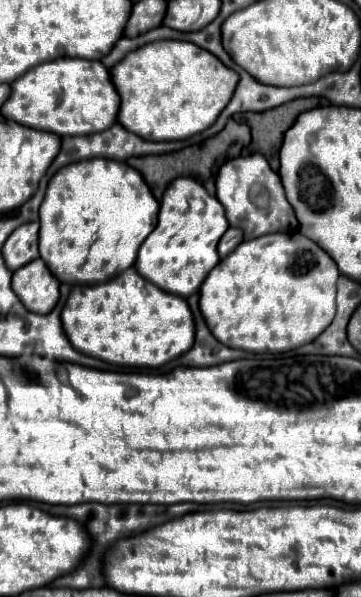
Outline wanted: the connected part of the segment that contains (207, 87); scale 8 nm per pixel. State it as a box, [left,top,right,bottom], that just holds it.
[111,41,237,141]

